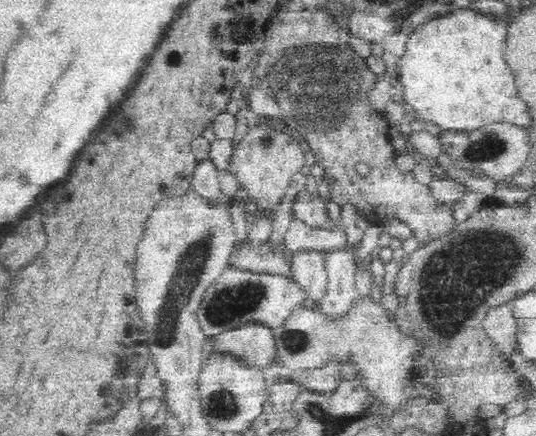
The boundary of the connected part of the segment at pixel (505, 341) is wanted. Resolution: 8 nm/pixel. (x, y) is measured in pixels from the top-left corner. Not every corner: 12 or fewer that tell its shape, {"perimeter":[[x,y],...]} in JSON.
{"perimeter":[[511,302],[490,307],[482,326],[500,355],[518,351]]}

